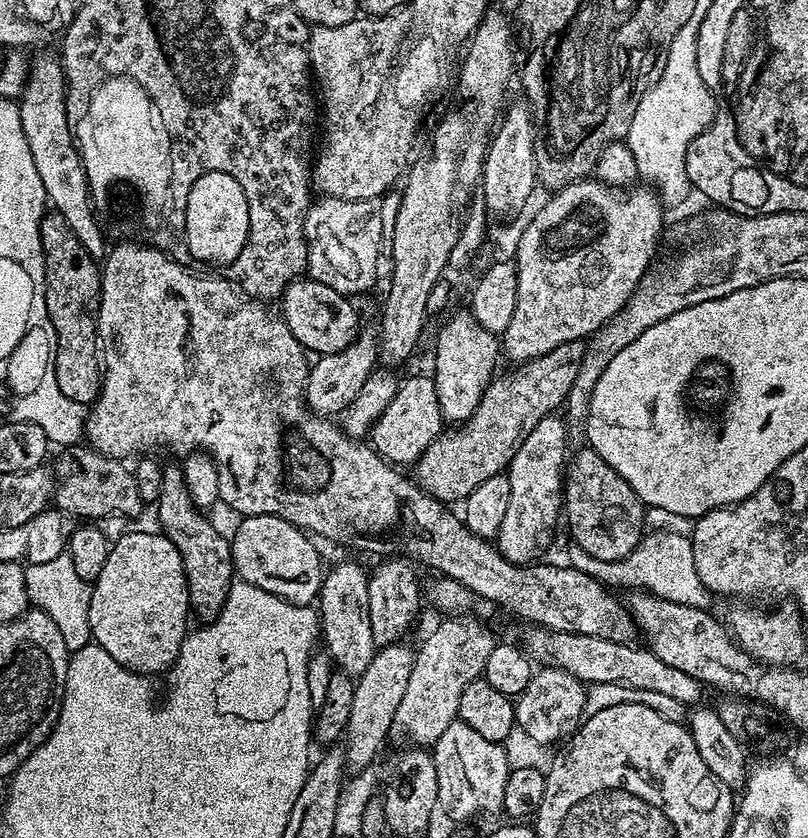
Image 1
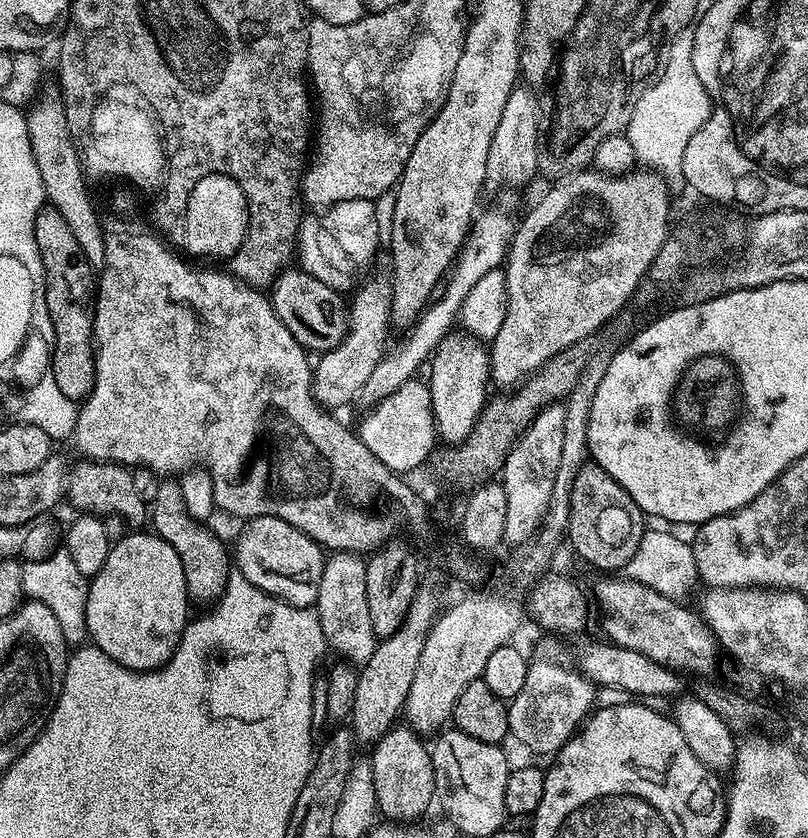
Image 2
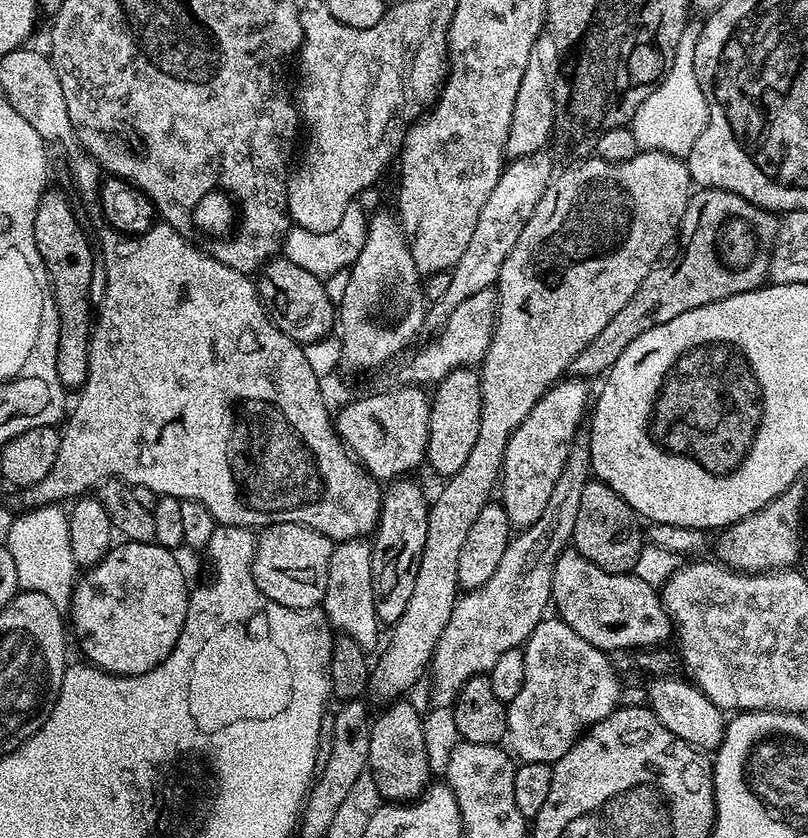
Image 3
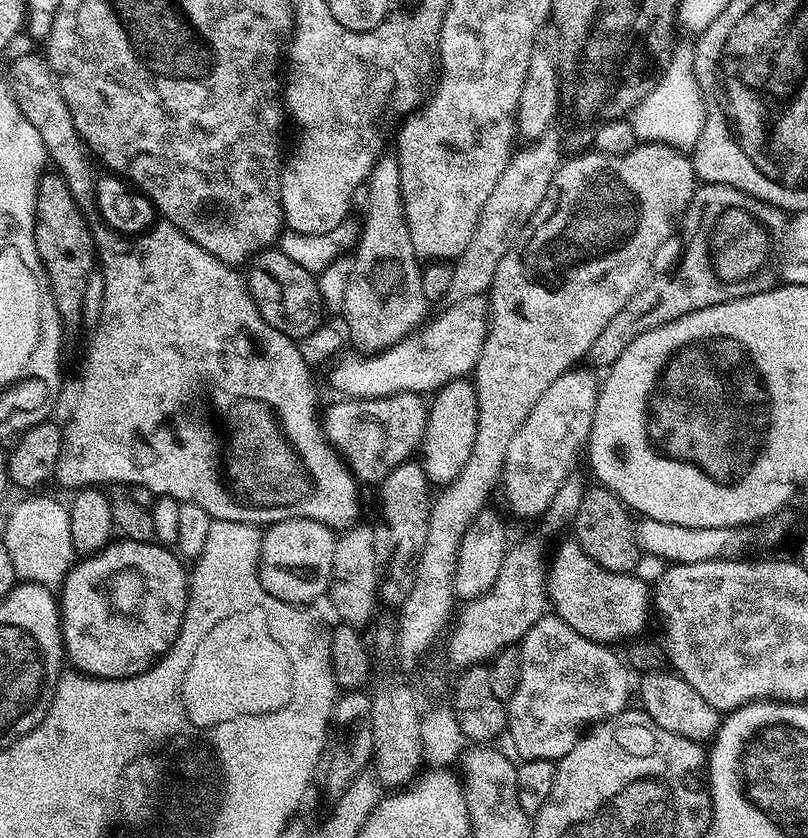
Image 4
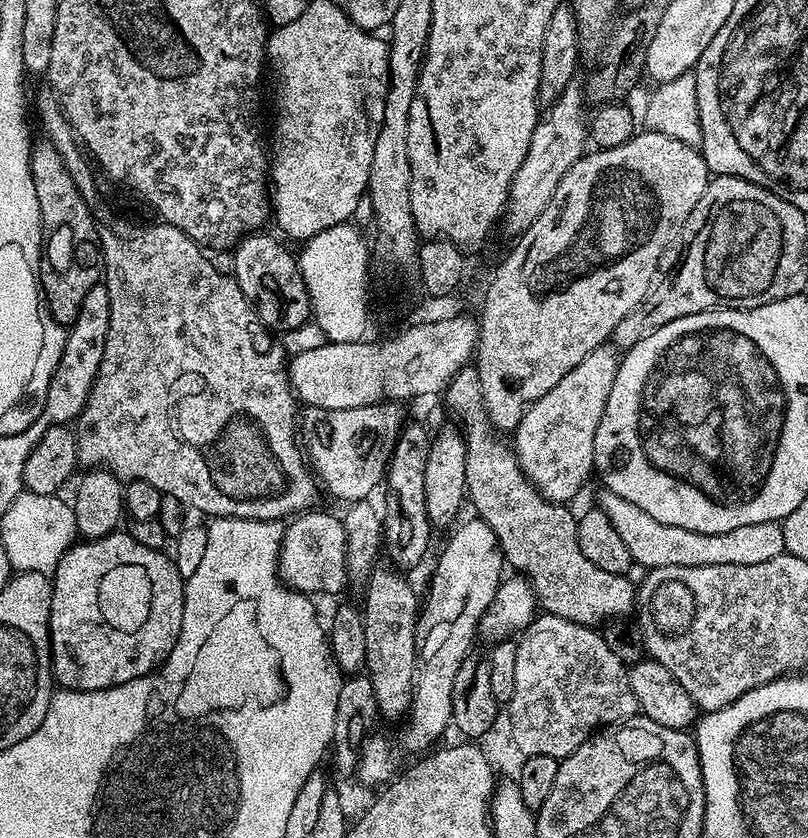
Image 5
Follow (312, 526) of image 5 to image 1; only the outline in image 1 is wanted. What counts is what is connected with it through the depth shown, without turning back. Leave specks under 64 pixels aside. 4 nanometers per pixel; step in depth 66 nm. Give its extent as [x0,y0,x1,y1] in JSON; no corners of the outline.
[230,516,326,605]

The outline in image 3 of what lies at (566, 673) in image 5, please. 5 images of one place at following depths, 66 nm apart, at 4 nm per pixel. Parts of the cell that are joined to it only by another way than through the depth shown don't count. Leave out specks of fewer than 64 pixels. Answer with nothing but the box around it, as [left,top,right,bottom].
[506,618,622,765]

